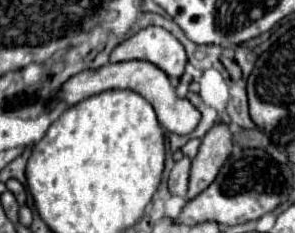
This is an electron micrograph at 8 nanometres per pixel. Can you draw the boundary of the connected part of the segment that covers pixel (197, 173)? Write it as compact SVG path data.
M216 122L202 138L198 154L192 160L188 198L198 196L202 190L206 190L214 182L216 174L220 172L220 168L226 162L226 158L230 156L230 152L232 152L230 126Z

